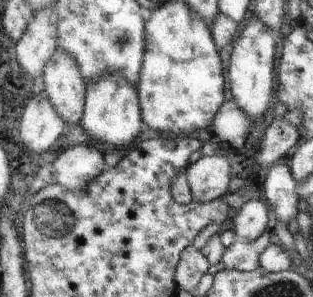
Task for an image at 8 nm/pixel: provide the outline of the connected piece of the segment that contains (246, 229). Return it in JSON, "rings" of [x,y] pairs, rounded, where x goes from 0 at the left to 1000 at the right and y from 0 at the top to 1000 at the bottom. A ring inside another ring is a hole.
{"rings":[[[796,673],[764,697],[760,721],[738,747],[741,778],[754,795],[799,815],[821,811],[821,801],[866,761],[863,727],[863,694],[853,680]]]}

